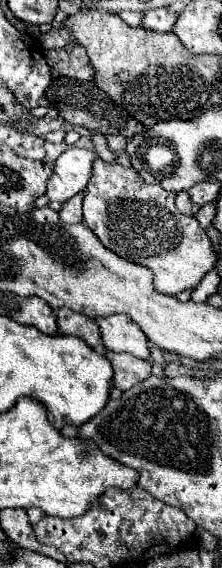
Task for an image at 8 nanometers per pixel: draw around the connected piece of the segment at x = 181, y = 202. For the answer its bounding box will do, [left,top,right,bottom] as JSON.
[177,192,199,216]

